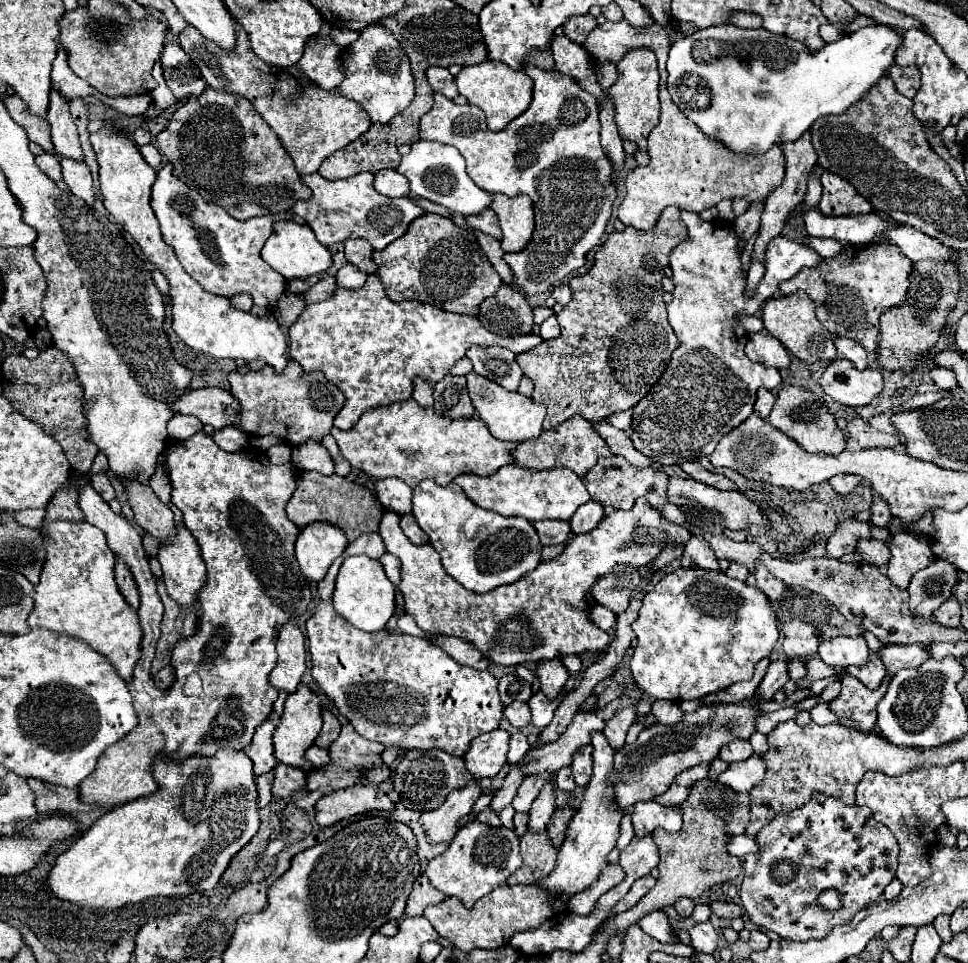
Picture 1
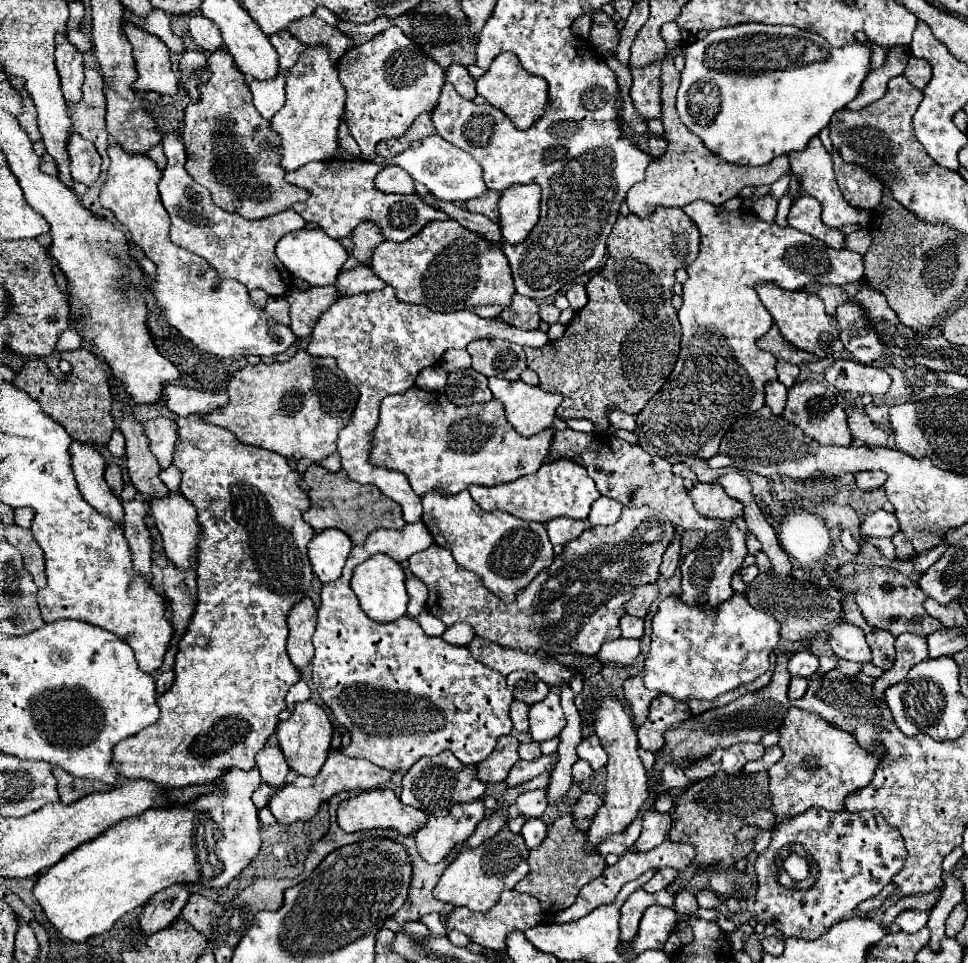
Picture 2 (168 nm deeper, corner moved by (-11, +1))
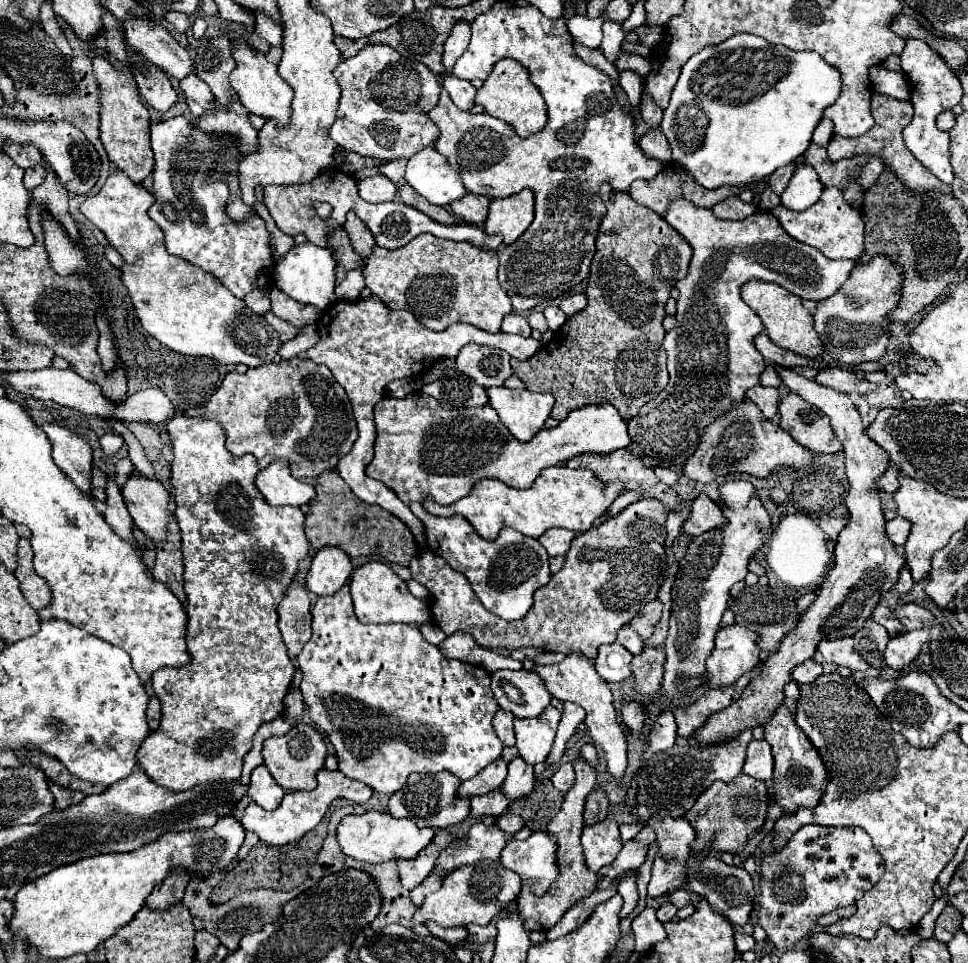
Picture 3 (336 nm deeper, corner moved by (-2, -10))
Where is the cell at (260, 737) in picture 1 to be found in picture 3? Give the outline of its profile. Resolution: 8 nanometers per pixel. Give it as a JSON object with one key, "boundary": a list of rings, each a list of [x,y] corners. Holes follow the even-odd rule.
{"boundary":[[[258,765],[252,771],[250,777],[250,785],[248,785],[248,795],[264,809],[272,811],[280,805],[282,797],[284,797],[284,789],[272,779],[270,771],[264,765]]]}

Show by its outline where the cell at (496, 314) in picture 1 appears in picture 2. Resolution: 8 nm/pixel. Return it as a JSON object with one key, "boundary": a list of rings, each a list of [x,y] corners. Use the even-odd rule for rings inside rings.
{"boundary":[[[521,294],[513,296],[511,306],[499,318],[503,322],[509,322],[511,326],[517,326],[523,330],[535,330],[535,328],[539,328],[539,322],[541,322],[539,306]]]}

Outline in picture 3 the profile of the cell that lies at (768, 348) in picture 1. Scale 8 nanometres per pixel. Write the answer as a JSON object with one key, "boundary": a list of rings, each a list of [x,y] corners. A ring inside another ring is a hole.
{"boundary":[[[760,333],[760,335],[754,339],[754,345],[756,345],[756,349],[764,355],[764,361],[766,361],[766,363],[774,363],[774,365],[778,365],[778,367],[788,367],[788,369],[808,367],[808,365],[810,365],[810,367],[820,367],[816,361],[810,361],[810,359],[806,359],[806,357],[800,357],[800,355],[796,355],[796,353],[792,353],[792,351],[786,351],[786,349],[782,349],[782,347],[774,345],[766,333]]]}

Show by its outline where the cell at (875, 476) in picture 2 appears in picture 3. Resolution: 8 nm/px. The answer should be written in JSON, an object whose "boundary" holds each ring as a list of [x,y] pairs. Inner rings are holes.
{"boundary":[[[888,469],[878,481],[878,491],[884,491],[884,493],[894,493],[898,489],[898,469]]]}

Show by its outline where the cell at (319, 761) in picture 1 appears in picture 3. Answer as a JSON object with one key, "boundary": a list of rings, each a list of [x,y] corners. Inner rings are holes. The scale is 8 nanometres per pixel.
{"boundary":[[[348,583],[340,591],[336,591],[334,595],[318,597],[318,601],[312,609],[312,629],[314,629],[314,635],[310,637],[310,641],[304,645],[304,649],[300,651],[300,655],[296,659],[298,667],[302,669],[302,675],[304,675],[302,683],[300,683],[300,691],[302,691],[304,703],[308,705],[312,721],[328,735],[330,743],[334,745],[336,757],[338,757],[338,769],[344,775],[366,783],[368,787],[372,787],[378,793],[392,795],[398,789],[402,789],[402,785],[406,783],[406,777],[410,773],[450,771],[460,781],[466,781],[466,779],[472,779],[486,765],[490,765],[492,761],[496,761],[500,757],[504,745],[500,743],[500,739],[492,727],[492,715],[496,715],[496,711],[500,707],[498,707],[498,703],[490,691],[490,673],[484,667],[470,665],[470,663],[464,663],[458,659],[446,659],[436,645],[430,645],[428,641],[424,641],[424,637],[416,625],[362,625],[354,615]]]}

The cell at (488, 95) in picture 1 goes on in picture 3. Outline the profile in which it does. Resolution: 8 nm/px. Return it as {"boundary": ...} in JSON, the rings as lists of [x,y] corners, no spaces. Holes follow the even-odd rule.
{"boundary":[[[500,59],[494,65],[494,69],[488,75],[488,79],[484,81],[484,85],[476,91],[474,101],[476,101],[476,105],[482,105],[484,111],[490,113],[492,117],[502,119],[508,125],[512,125],[520,137],[530,137],[530,135],[542,131],[542,127],[546,125],[546,103],[544,103],[540,91],[536,89],[536,85],[530,83],[526,69],[514,59]]]}

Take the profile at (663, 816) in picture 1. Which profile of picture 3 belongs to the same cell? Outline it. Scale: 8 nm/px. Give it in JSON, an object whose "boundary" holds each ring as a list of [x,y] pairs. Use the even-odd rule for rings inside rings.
{"boundary":[[[632,839],[632,841],[624,843],[624,847],[618,853],[618,857],[614,859],[614,863],[602,867],[598,875],[600,877],[602,875],[608,875],[610,879],[614,879],[616,875],[620,875],[626,869],[638,869],[644,863],[644,859],[646,859],[646,851],[648,851],[648,845],[646,843],[640,843],[640,841],[634,841]]]}

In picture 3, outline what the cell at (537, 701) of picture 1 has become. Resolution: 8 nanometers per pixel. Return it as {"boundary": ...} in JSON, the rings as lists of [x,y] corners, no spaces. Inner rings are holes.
{"boundary":[[[552,705],[546,707],[542,715],[534,719],[514,719],[516,747],[526,763],[536,765],[548,757],[554,743],[558,721],[560,721],[560,711]]]}

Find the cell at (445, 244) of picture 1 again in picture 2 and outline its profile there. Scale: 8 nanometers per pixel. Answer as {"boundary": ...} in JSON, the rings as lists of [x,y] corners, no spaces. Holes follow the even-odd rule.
{"boundary":[[[455,220],[429,222],[405,242],[383,240],[375,246],[371,270],[395,288],[395,296],[401,302],[423,304],[433,312],[471,310],[481,318],[497,318],[515,294],[511,268],[503,250]]]}

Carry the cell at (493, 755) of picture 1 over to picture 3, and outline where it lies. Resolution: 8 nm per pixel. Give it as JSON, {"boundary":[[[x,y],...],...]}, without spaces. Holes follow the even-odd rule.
{"boundary":[[[496,759],[494,763],[490,763],[488,767],[484,767],[476,777],[462,781],[458,793],[462,797],[474,797],[474,795],[486,795],[492,789],[500,787],[508,775],[508,763],[504,759]]]}

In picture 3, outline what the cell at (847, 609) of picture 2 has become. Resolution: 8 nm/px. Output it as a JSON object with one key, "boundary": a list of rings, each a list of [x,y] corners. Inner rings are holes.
{"boundary":[[[776,367],[778,375],[782,377],[784,385],[790,387],[790,391],[804,397],[808,403],[822,409],[830,421],[836,437],[844,445],[846,455],[846,477],[850,481],[850,491],[846,495],[846,507],[850,511],[848,525],[840,531],[836,549],[834,549],[834,567],[828,571],[826,581],[818,587],[814,603],[806,609],[802,615],[796,631],[788,633],[776,653],[772,653],[762,663],[762,673],[752,681],[744,691],[742,697],[726,707],[720,713],[714,713],[708,717],[708,721],[694,733],[694,739],[700,747],[724,743],[730,739],[740,737],[740,731],[754,729],[754,727],[766,727],[768,719],[772,719],[774,711],[780,707],[784,699],[784,685],[790,683],[790,671],[812,659],[816,645],[820,639],[840,639],[840,637],[852,637],[856,629],[864,625],[864,621],[870,617],[872,609],[880,601],[880,597],[886,591],[892,591],[892,587],[898,581],[898,571],[904,567],[906,559],[902,551],[898,551],[884,533],[884,513],[880,505],[880,497],[876,491],[876,479],[886,471],[888,467],[888,455],[884,449],[880,449],[868,435],[866,427],[862,423],[862,417],[856,409],[856,405],[850,401],[848,395],[838,393],[834,389],[822,387],[816,381],[810,381],[802,375],[798,375],[792,369]]]}

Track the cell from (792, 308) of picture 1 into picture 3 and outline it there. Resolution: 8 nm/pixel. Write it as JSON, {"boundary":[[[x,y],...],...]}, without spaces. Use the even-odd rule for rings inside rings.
{"boundary":[[[748,281],[744,287],[742,287],[742,299],[758,313],[758,317],[762,319],[764,327],[766,327],[766,333],[768,337],[778,345],[778,347],[784,347],[788,351],[794,351],[796,355],[804,355],[808,359],[816,359],[824,347],[822,347],[822,341],[818,339],[816,331],[814,331],[814,319],[812,315],[804,309],[802,305],[802,299],[792,295],[790,291],[786,291],[784,287],[780,285],[774,285],[774,283],[764,283],[764,281]]]}

